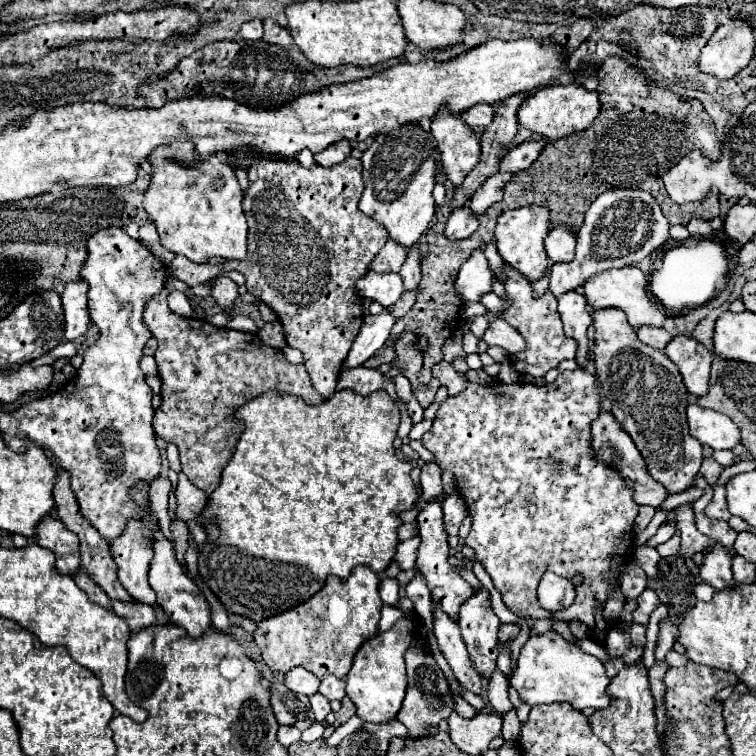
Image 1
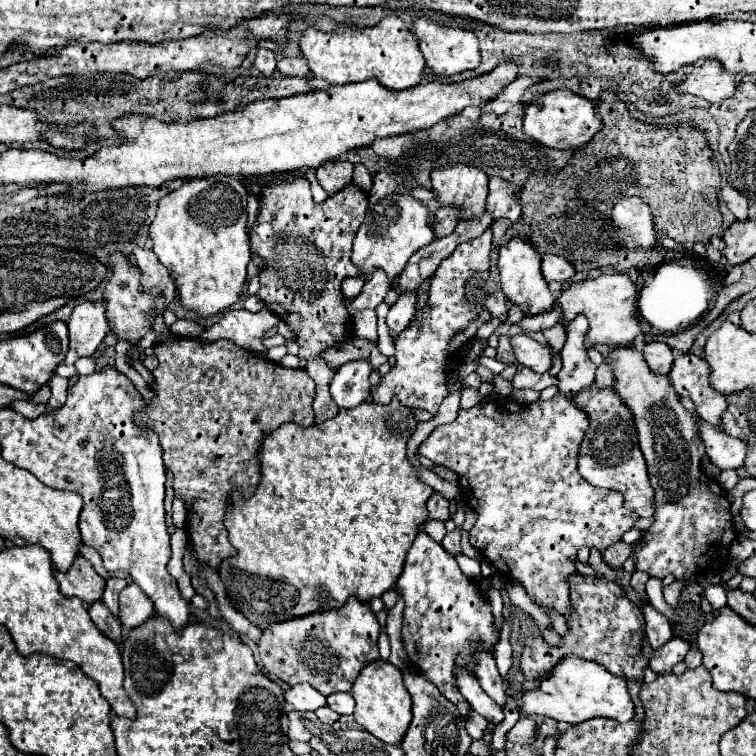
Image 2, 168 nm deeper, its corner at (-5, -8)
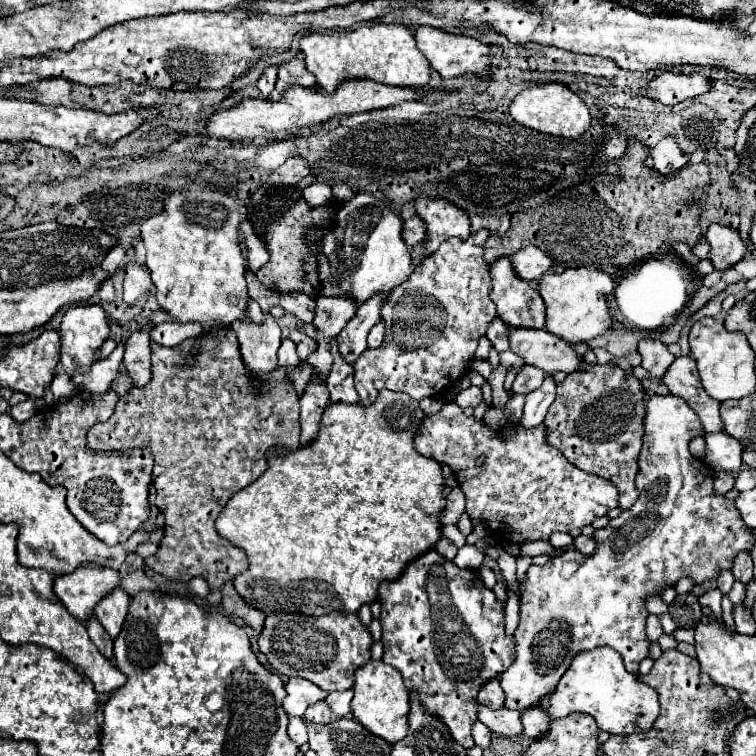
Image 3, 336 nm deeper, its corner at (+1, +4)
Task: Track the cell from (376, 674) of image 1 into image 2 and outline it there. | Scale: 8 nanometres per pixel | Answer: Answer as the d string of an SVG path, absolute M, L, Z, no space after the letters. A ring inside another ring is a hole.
M383 660L367 664L361 674L357 676L353 690L355 698L355 720L359 726L363 726L367 732L371 732L375 738L383 740L385 744L401 744L409 724L411 724L411 696L403 686L401 672Z

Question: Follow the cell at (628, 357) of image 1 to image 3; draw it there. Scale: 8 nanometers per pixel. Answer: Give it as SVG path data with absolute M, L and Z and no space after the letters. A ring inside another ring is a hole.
M645 392L643 396L643 402L645 402L645 420L643 420L643 448L641 448L641 454L639 454L639 472L637 472L637 490L639 490L639 498L637 502L633 504L631 510L625 510L621 516L613 518L609 522L607 528L603 530L597 530L597 548L593 554L585 556L581 552L563 552L561 556L557 558L551 558L547 564L543 566L529 566L527 570L527 578L525 582L521 584L521 620L519 620L519 626L515 630L515 660L513 664L501 674L499 682L501 682L501 688L505 692L505 706L511 708L511 710L523 710L523 708L531 708L535 704L539 704L539 700L543 698L543 694L547 692L553 692L555 690L555 684L559 682L559 678L563 676L563 672L569 668L571 664L571 658L577 654L577 652L583 652L583 650L593 650L593 648L601 648L601 646L609 646L613 648L615 652L621 654L623 662L625 662L625 668L627 672L631 674L637 674L639 672L639 662L643 658L649 656L649 638L645 634L645 620L649 616L647 608L645 608L645 596L647 594L659 594L663 588L667 586L673 586L679 578L683 576L691 576L697 584L705 582L705 580L715 580L717 574L723 570L723 568L731 568L735 556L741 552L741 550L751 550L753 544L755 544L755 538L751 534L751 530L743 524L735 504L731 500L727 500L725 496L719 496L715 494L713 490L713 480L715 480L715 474L711 472L711 468L707 468L703 462L699 462L697 458L691 456L689 452L689 442L697 436L703 436L703 424L699 420L699 416L695 416L695 412L689 408L687 402L683 402L681 398L677 396L659 396L659 394L649 394Z

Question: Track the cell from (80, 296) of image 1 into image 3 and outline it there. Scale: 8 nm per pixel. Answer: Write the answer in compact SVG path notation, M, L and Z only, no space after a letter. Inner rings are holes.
M87 304L87 306L69 306L61 320L61 366L63 370L73 376L75 372L85 372L95 362L95 350L107 340L109 336L109 322L101 304Z

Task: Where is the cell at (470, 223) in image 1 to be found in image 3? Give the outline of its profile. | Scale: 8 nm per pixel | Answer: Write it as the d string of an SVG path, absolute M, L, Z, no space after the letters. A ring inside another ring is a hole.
M481 228L471 234L467 240L451 238L445 240L439 250L423 262L423 268L417 268L407 282L395 288L391 300L383 306L381 318L387 324L387 336L383 344L371 352L363 352L355 366L355 388L359 392L361 404L369 406L379 390L389 388L396 392L405 392L420 402L425 398L439 396L447 386L451 386L461 374L469 372L471 360L475 358L477 340L485 334L487 324L495 318L495 304L489 298L491 292L491 274L489 264L483 260L483 244L489 238L489 230Z

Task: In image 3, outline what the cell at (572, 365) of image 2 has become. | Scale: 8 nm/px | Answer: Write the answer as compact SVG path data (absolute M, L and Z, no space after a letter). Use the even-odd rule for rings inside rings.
M549 374L547 378L543 380L543 384L537 390L533 390L533 392L527 394L525 408L523 408L523 418L521 418L523 426L527 426L527 428L531 428L535 424L541 424L545 420L545 416L547 416L549 406L555 400L555 388L557 388L555 376Z

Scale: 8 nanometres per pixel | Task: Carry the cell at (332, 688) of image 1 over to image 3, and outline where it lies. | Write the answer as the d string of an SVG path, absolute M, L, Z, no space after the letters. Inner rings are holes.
M353 690L329 692L329 696L325 698L325 702L329 704L329 708L333 710L333 714L335 714L337 718L343 718L343 716L347 716L347 714L351 712L351 706L349 706L351 698L353 698Z

